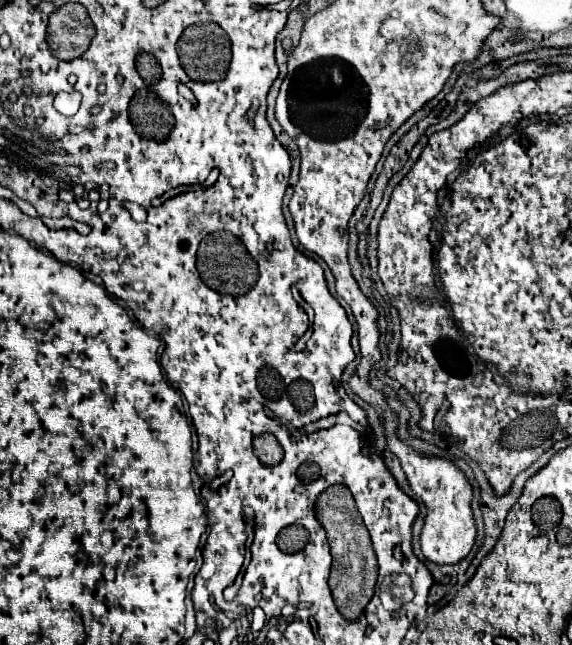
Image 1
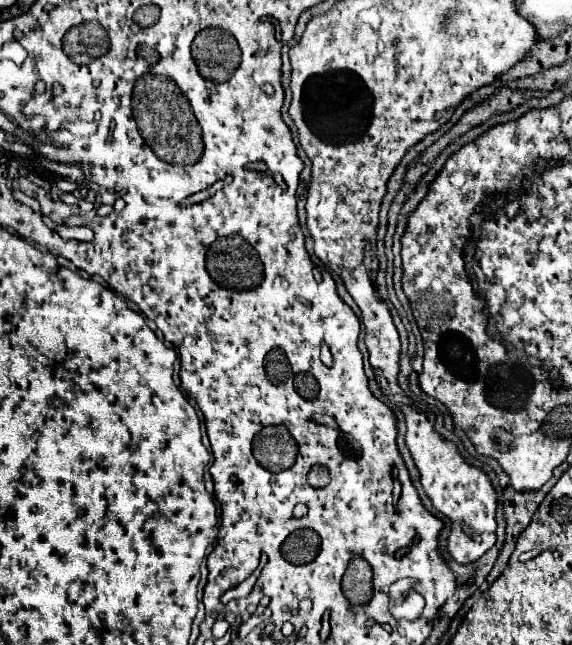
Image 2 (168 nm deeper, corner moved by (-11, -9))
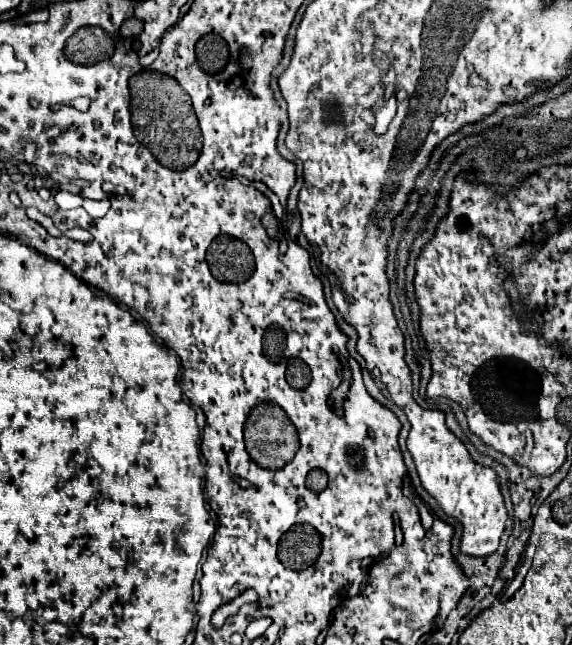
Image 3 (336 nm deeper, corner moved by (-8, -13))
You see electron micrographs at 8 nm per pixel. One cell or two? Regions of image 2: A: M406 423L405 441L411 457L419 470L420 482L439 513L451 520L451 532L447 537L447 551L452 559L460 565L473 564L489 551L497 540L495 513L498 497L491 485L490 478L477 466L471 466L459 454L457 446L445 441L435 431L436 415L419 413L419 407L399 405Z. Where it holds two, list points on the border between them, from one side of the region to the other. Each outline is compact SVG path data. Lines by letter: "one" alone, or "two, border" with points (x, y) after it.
A: one

